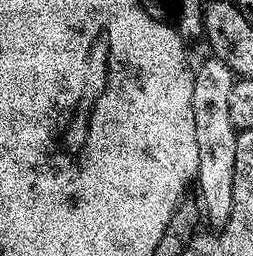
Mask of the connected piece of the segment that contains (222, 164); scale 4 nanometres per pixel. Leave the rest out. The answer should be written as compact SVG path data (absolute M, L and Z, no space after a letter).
M208 56L194 73L194 136L198 140L198 187L204 197L202 210L213 222L213 227L223 227L232 211L231 193L234 185L234 160L237 128L230 124L230 88L234 81L232 69L222 60Z

